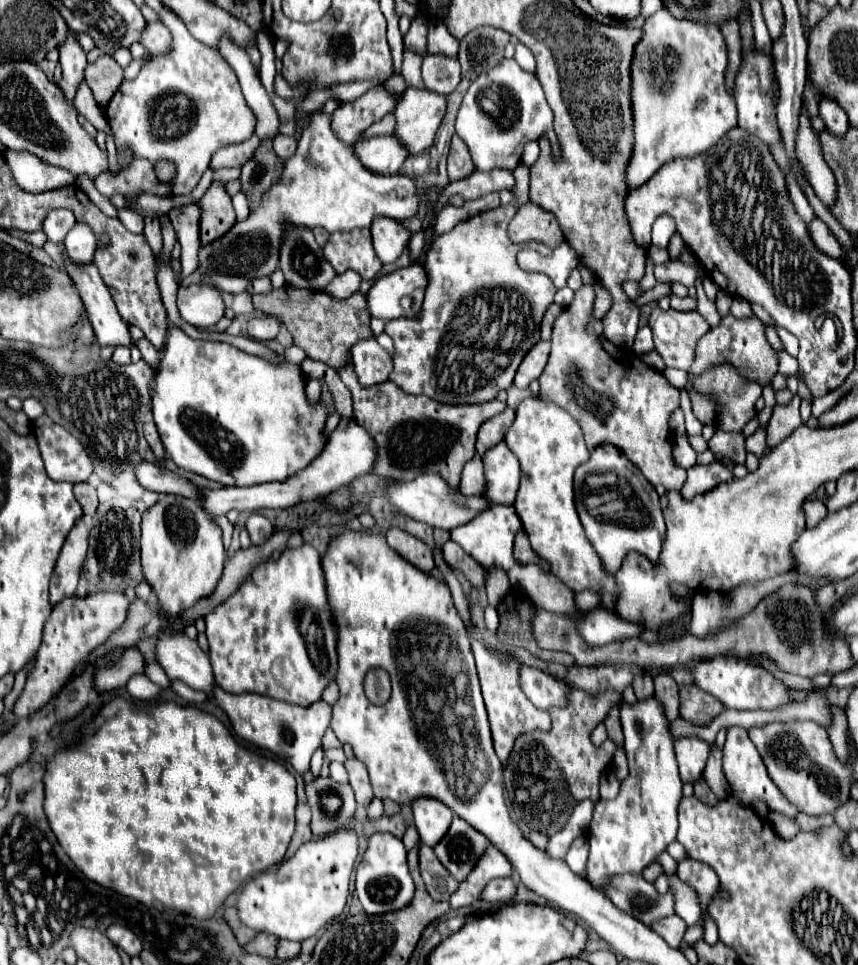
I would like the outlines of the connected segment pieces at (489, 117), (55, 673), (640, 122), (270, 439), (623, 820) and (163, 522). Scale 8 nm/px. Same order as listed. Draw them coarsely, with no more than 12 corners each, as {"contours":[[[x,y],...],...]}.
{"contours":[[[503,59],[469,87],[455,131],[481,171],[513,169],[546,135],[535,73]],[[121,591],[67,597],[13,715],[43,707],[121,627]],[[659,9],[631,61],[629,187],[737,127],[717,25]],[[171,325],[155,425],[185,471],[285,481],[327,409],[299,365]],[[657,699],[621,703],[629,775],[599,801],[585,877],[641,875],[683,797]],[[197,499],[143,513],[143,575],[177,615],[215,591],[221,527]]]}

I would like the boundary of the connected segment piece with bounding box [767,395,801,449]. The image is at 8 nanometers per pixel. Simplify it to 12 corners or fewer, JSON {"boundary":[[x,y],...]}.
{"boundary":[[799,395],[775,405],[769,419],[769,449],[789,437],[797,425]]}

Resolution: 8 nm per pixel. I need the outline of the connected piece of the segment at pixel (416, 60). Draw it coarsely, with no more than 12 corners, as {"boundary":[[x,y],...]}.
{"boundary":[[403,51],[403,79],[407,87],[425,87],[421,59]]}

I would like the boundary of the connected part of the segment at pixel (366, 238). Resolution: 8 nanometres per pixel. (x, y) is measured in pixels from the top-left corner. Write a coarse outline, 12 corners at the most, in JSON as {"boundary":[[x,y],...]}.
{"boundary":[[369,229],[333,233],[323,251],[337,273],[377,277]]}

